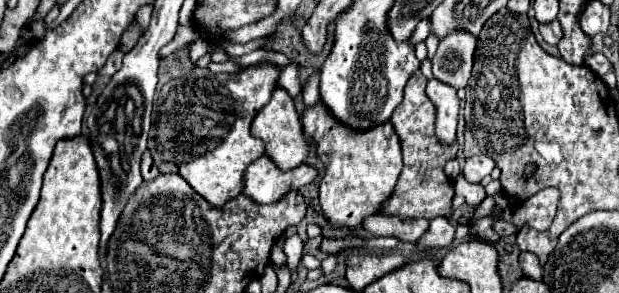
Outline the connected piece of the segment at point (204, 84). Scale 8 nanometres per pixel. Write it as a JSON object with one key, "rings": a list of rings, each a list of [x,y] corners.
{"rings":[[[263,60],[235,74],[211,74],[207,68],[193,68],[191,74],[169,80],[161,88],[153,108],[153,130],[149,134],[149,152],[159,172],[175,172],[183,176],[195,192],[215,208],[223,208],[229,200],[243,194],[247,166],[265,154],[265,144],[249,132],[251,120],[269,102],[273,88],[277,88],[279,74],[281,68],[275,62]]]}

